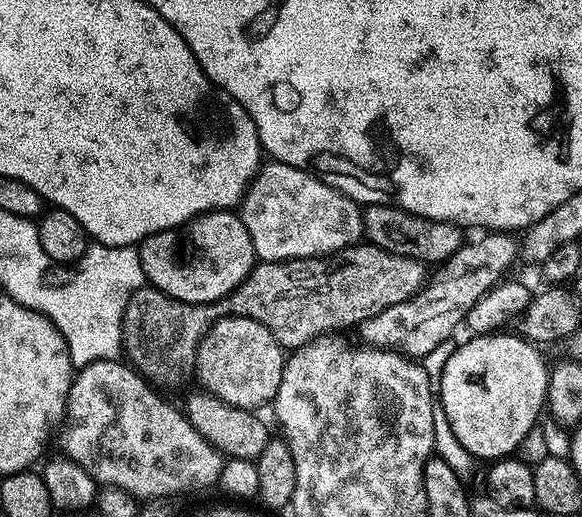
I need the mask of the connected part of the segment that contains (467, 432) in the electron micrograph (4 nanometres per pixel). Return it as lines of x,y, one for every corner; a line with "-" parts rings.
511,332
481,334
468,337
468,342
460,341
437,385
437,402
445,408
453,436
475,460
514,455
525,436
536,429
535,421
545,410
549,366
527,338
507,333

